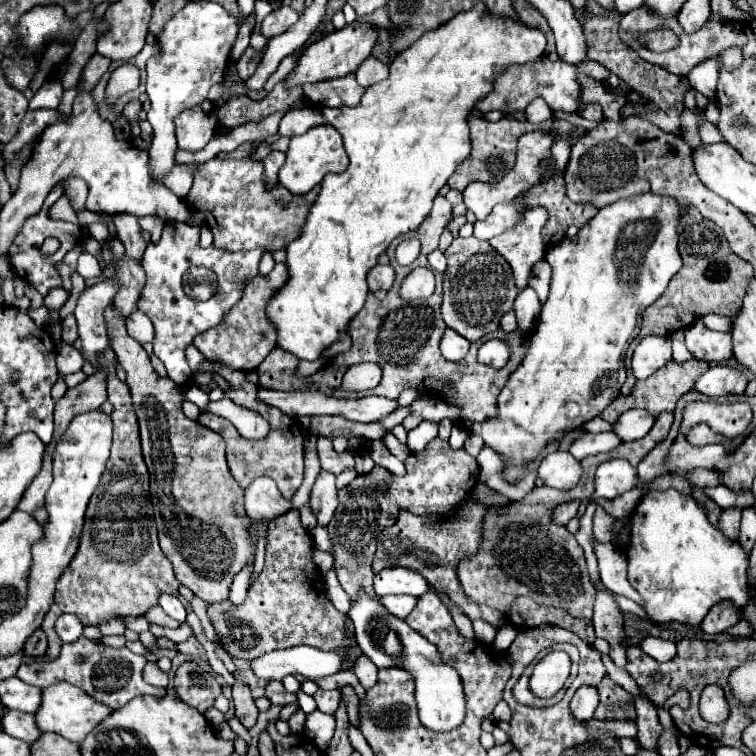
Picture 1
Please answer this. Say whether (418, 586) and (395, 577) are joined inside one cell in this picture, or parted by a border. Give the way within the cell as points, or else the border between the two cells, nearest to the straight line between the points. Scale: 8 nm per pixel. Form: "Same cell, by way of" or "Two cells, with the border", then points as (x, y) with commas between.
Same cell, by way of (415, 583)

